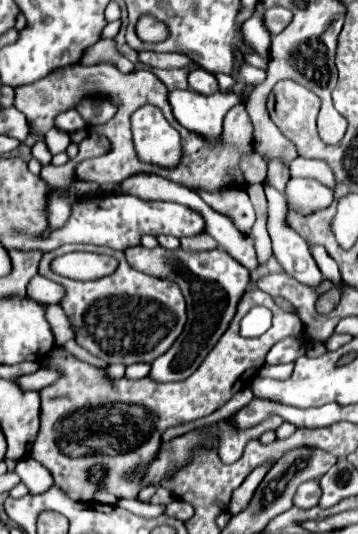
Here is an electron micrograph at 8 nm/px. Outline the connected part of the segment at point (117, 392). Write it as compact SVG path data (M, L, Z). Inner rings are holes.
M250 288L240 300L230 328L204 358L204 364L198 366L192 376L180 382L164 384L150 378L112 380L106 376L106 368L84 364L61 346L55 346L42 364L46 368L64 372L64 376L39 391L40 432L30 450L30 458L48 468L56 486L62 488L72 500L94 498L98 486L88 480L88 470L94 464L102 464L106 468L106 480L102 484L106 492L112 492L118 499L136 499L140 488L138 484L130 486L126 482L126 474L152 462L160 450L162 432L170 426L192 422L214 412L232 398L232 392L248 388L258 368L262 368L268 350L278 340L286 336L298 336L302 330L305 330L305 325L296 314L278 308L269 294ZM254 306L266 306L272 310L272 326L260 338L242 338L238 332L240 320Z

